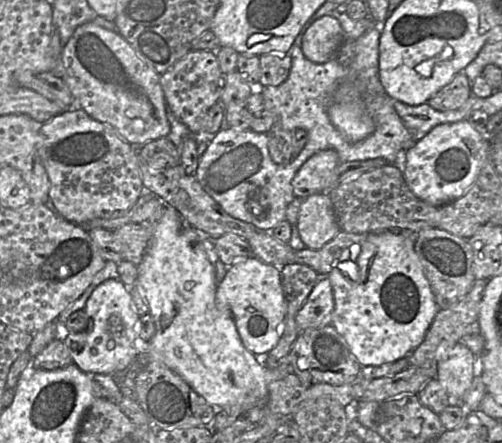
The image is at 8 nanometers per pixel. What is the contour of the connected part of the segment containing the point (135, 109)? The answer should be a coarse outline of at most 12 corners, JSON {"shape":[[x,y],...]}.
{"shape":[[80,25],[62,80],[136,149],[168,136],[160,74],[118,32]]}

